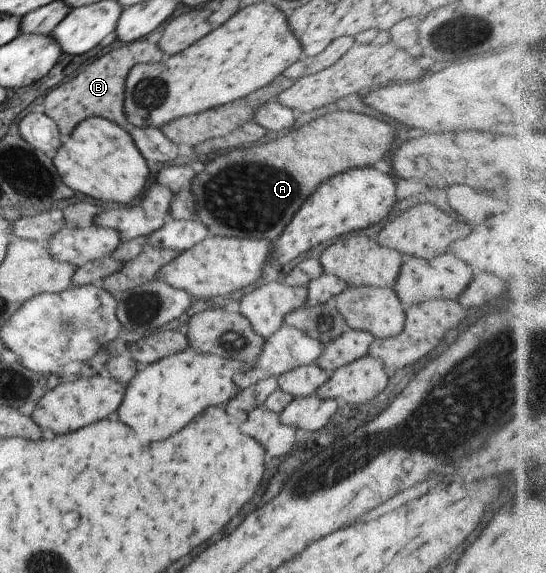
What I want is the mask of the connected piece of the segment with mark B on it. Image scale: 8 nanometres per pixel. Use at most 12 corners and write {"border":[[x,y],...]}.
{"border":[[134,40],[51,90],[44,112],[61,136],[103,117],[127,128],[124,90],[136,64],[157,44]]}

